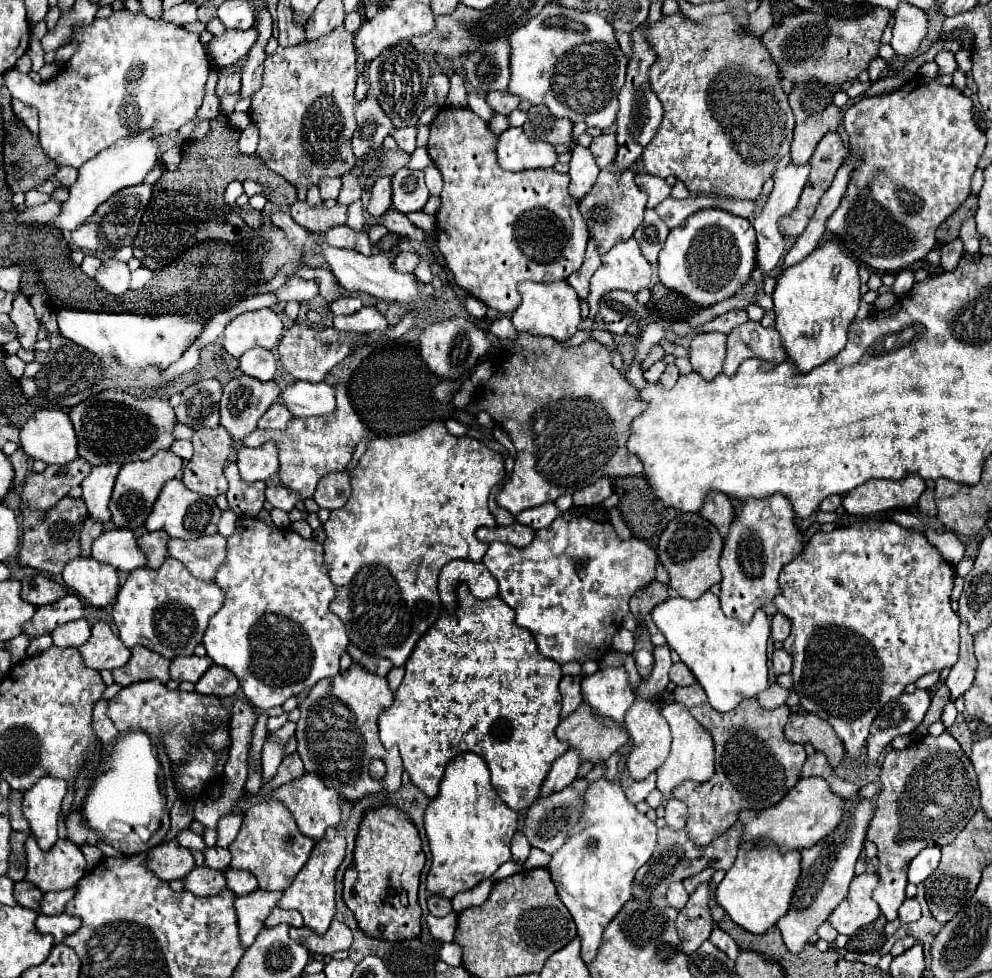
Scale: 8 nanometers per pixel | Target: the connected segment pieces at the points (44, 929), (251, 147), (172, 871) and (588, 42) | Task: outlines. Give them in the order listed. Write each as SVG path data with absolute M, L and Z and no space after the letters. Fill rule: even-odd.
M66 912L56 914L56 916L48 916L48 914L40 914L36 920L38 932L40 934L52 934L54 942L60 944L66 936L74 934L80 928L80 918L78 916L70 916Z
M250 122L240 136L240 152L244 154L256 154L258 148L258 126L254 122Z
M178 840L162 842L148 852L148 866L154 874L166 882L176 878L186 878L194 870L192 852L178 844Z
M546 4L538 16L514 30L508 42L508 92L532 104L546 104L556 118L570 118L574 124L586 122L604 130L616 120L618 92L626 78L626 56L604 16Z

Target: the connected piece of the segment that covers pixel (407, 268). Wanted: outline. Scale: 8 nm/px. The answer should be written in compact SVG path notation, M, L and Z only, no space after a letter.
M400 252L392 266L394 270L400 270L400 272L414 272L418 262L420 262L420 256L416 252Z

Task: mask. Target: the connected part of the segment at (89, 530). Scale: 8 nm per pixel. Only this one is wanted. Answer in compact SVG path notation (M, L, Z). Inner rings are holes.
M90 516L84 520L82 538L80 538L80 544L82 544L82 552L80 552L80 556L84 556L84 558L88 558L88 556L90 556L92 540L94 540L98 534L102 534L102 530L104 530L104 524L102 524L102 522L98 522L98 520L90 518Z

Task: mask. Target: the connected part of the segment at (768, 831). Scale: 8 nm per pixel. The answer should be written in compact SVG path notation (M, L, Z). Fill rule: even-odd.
M820 776L800 778L798 784L772 808L766 810L744 810L738 818L744 824L742 840L756 842L758 838L770 838L778 844L780 852L802 850L814 846L818 840L834 832L834 826L842 822L844 816L844 798L834 794L830 784Z

